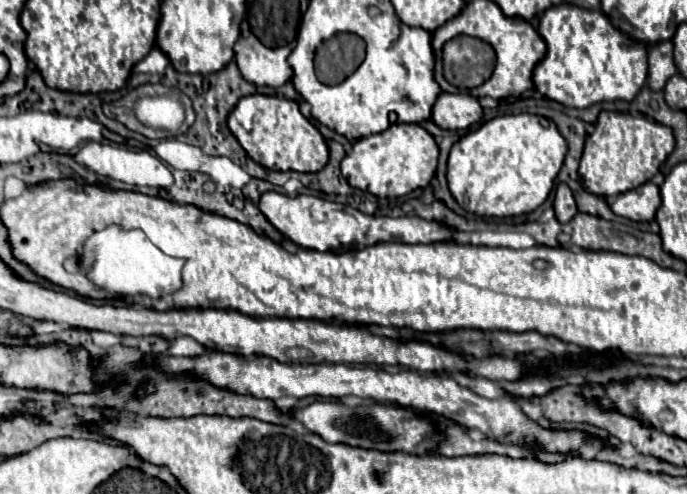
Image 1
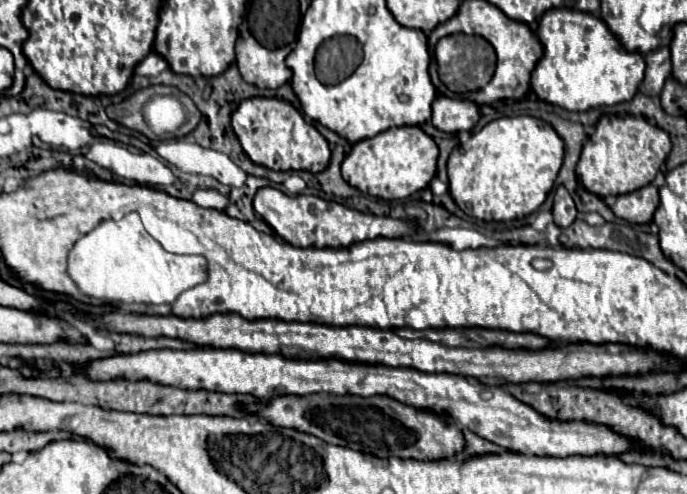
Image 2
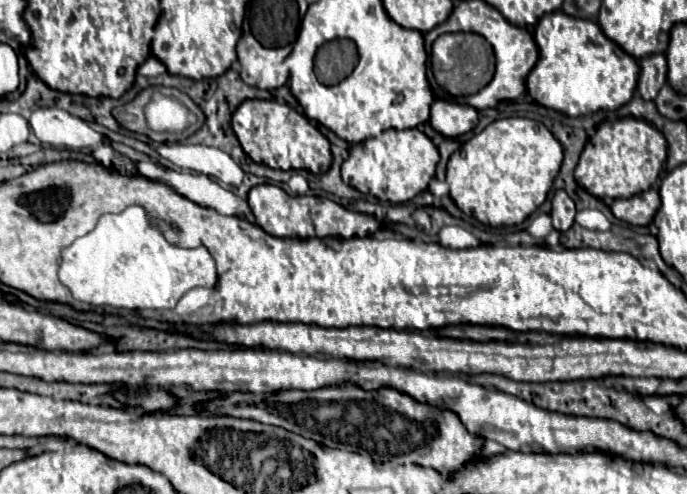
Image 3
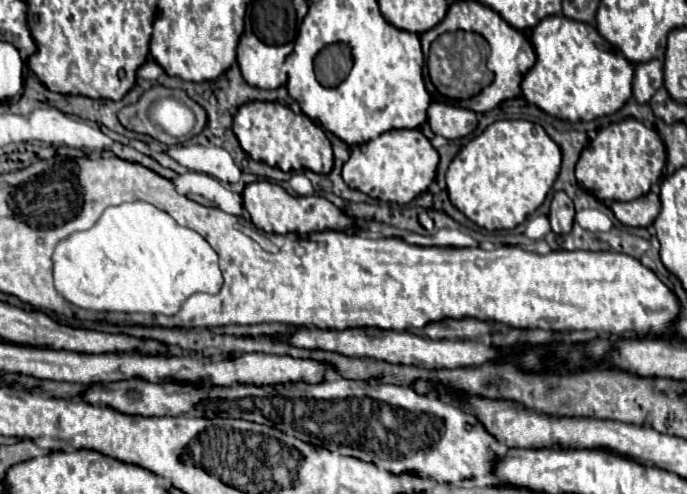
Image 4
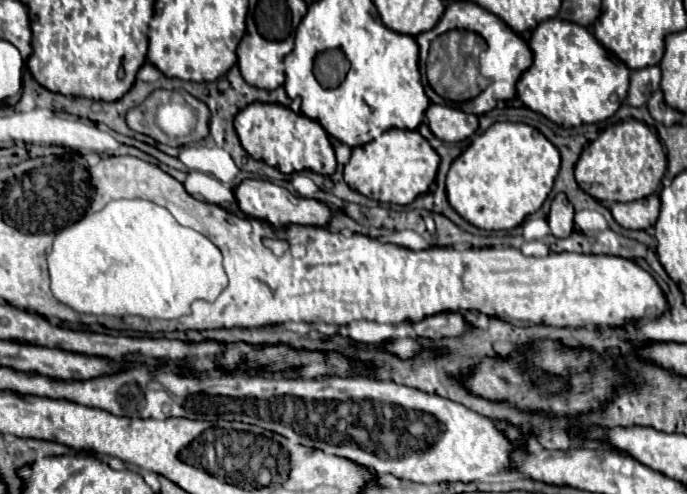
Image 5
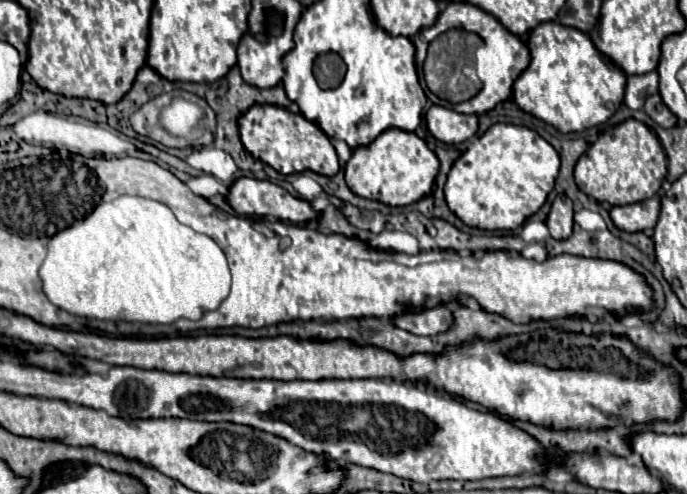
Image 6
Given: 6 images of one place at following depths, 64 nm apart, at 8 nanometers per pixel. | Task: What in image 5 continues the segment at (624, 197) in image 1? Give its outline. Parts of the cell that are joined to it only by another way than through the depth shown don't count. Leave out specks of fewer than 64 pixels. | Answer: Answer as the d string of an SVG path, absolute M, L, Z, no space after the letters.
M650 194L642 200L634 200L634 202L624 202L624 204L614 204L610 208L614 220L630 230L646 230L650 228L658 214L660 214L660 198L656 194Z

